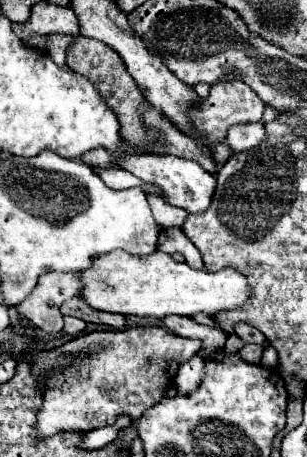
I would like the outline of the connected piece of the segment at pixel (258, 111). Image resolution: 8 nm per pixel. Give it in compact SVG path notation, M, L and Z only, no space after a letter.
M229 81L229 83L215 83L211 87L211 93L207 99L199 99L191 109L187 109L187 119L193 123L197 133L207 139L211 145L223 143L227 129L235 123L253 123L261 119L265 109L265 103L257 97L257 93L241 81Z

